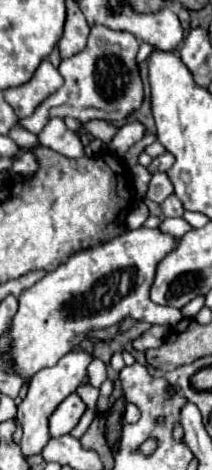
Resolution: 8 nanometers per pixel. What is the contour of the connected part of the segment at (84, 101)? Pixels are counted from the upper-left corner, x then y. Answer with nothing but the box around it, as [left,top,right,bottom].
[19,26,143,134]

